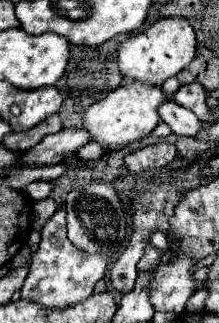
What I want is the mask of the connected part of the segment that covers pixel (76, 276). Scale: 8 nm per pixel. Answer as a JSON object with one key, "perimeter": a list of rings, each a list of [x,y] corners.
{"perimeter":[[[61,205],[55,215],[43,225],[41,229],[41,243],[35,255],[31,257],[29,265],[29,275],[21,287],[21,299],[29,301],[39,301],[45,307],[69,307],[73,303],[79,303],[87,299],[95,283],[105,277],[107,269],[107,255],[105,253],[87,253],[79,247],[75,247],[67,239],[67,229],[65,229],[65,207]]]}

